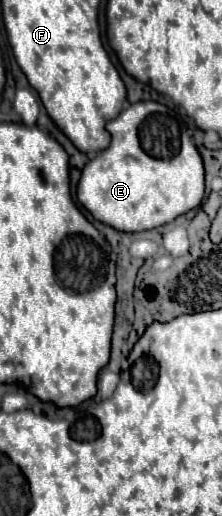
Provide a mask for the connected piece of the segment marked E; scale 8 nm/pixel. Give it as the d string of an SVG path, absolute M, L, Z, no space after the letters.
M139 101L129 105L125 111L121 111L119 117L115 117L107 125L111 145L83 167L77 185L77 201L97 221L123 233L155 229L195 209L203 199L205 183L201 155L191 141L193 129L193 121L181 109L169 109L157 101Z

